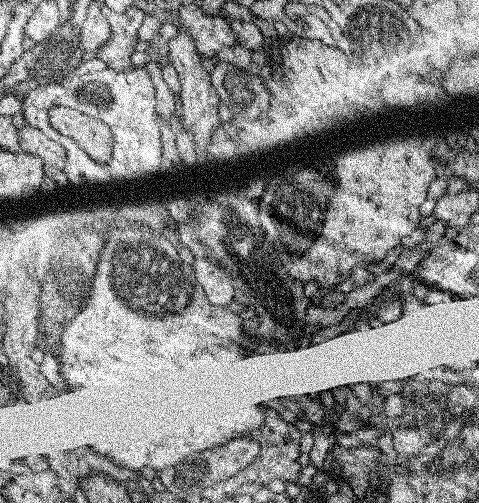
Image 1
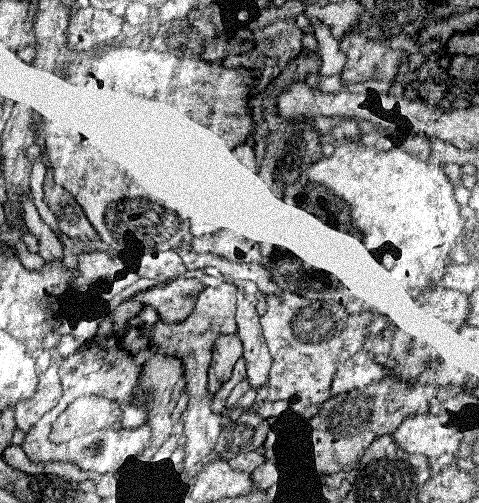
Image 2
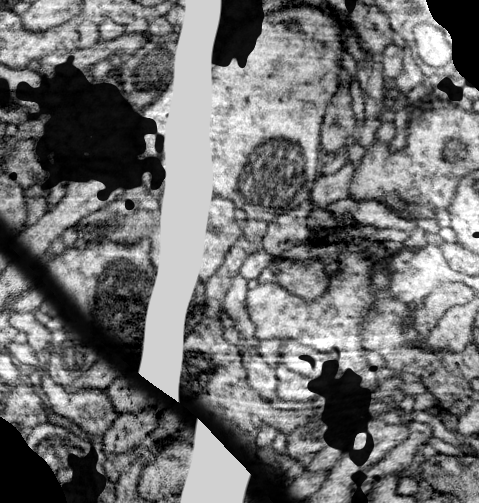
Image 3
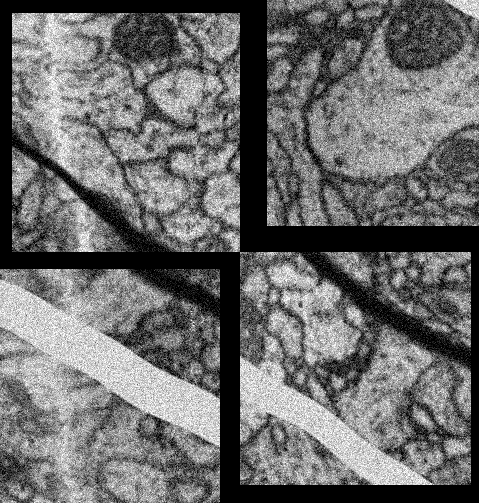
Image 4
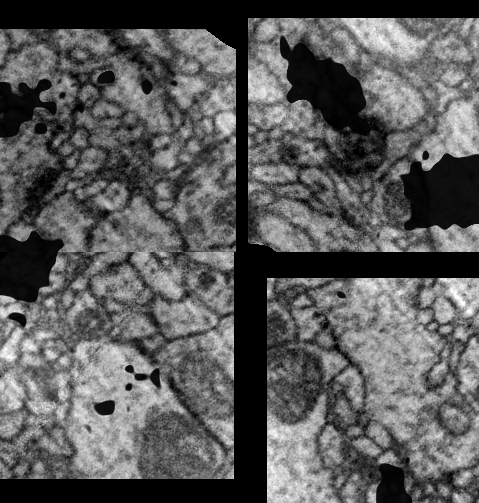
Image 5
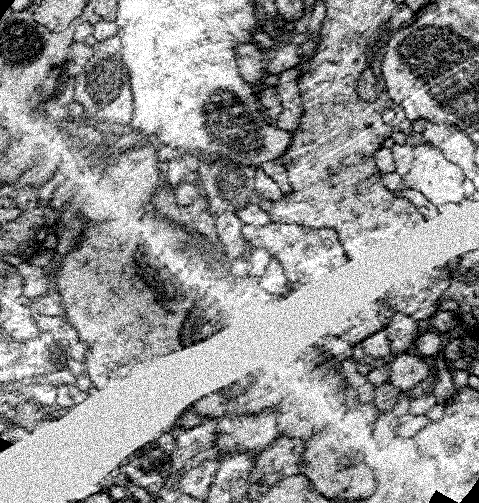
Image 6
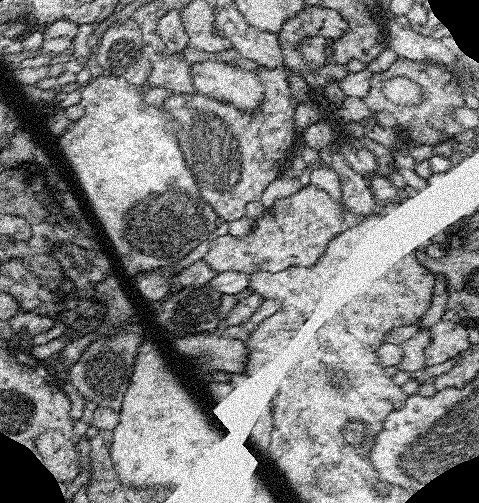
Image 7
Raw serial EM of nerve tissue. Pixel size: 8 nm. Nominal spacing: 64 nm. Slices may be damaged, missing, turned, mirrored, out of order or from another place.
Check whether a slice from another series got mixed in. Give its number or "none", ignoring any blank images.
none

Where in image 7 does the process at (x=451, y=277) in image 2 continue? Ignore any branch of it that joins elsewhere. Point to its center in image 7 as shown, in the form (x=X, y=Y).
(x=170, y=72)

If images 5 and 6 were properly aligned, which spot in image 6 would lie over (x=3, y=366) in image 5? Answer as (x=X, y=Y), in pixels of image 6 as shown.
(x=19, y=383)

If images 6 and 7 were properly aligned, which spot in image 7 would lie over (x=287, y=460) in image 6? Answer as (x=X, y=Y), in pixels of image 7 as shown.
(x=260, y=45)

